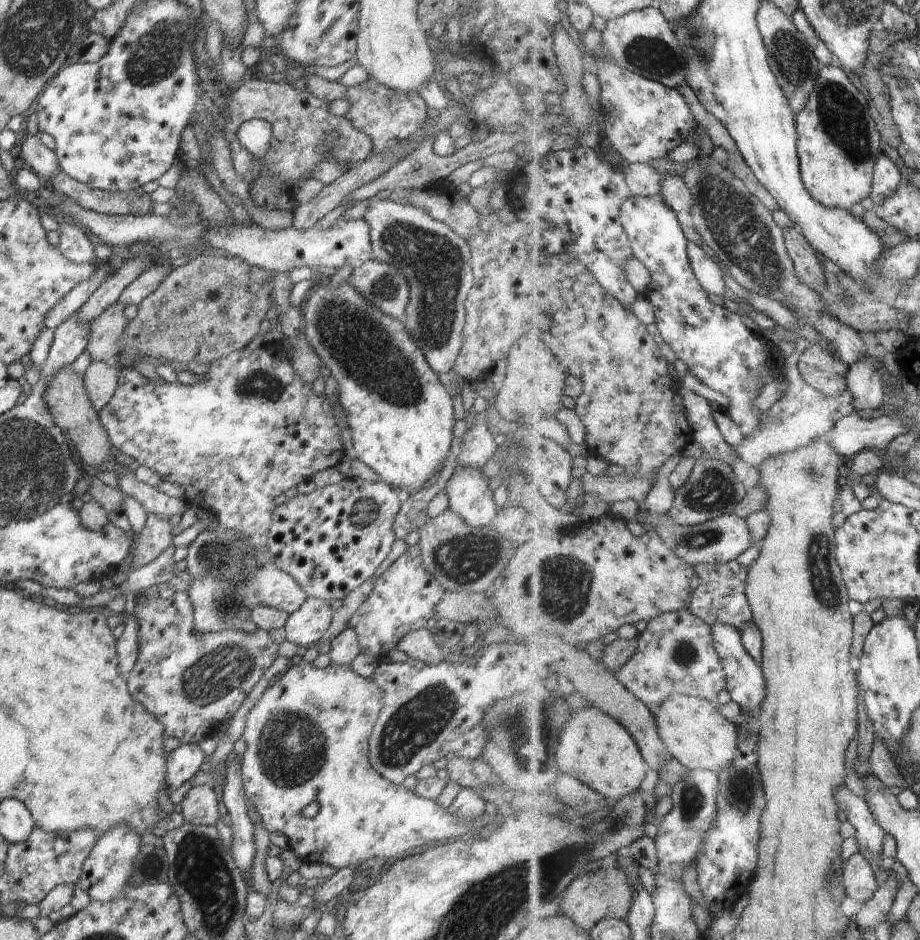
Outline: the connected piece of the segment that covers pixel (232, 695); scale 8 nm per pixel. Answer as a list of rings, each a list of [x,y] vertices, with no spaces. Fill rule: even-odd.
[[[175,592],[171,600],[160,597],[157,600],[134,599],[130,609],[131,615],[138,616],[139,620],[140,650],[134,668],[126,677],[128,692],[162,724],[164,736],[176,737],[181,743],[198,743],[207,737],[215,738],[222,722],[238,712],[252,688],[277,658],[278,644],[273,642],[268,631],[196,633],[193,609],[186,592]]]

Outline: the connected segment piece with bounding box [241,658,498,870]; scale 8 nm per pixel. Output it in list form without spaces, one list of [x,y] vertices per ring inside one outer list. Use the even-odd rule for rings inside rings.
[[[300,658],[294,660],[289,667],[282,672],[266,689],[260,700],[254,705],[247,715],[245,723],[245,732],[242,735],[244,744],[246,744],[246,752],[242,754],[241,774],[243,778],[243,787],[245,788],[245,797],[250,804],[260,814],[261,823],[264,828],[272,834],[273,832],[280,832],[288,839],[288,849],[296,853],[296,856],[302,862],[313,862],[318,864],[327,864],[336,870],[346,868],[346,866],[354,866],[354,864],[361,864],[368,858],[388,858],[401,859],[401,854],[407,850],[412,850],[422,844],[430,844],[433,842],[447,842],[448,840],[459,839],[462,834],[468,834],[472,830],[477,830],[479,833],[482,828],[493,829],[496,822],[496,817],[491,817],[488,813],[484,813],[478,820],[468,822],[464,818],[458,818],[454,814],[450,814],[447,808],[436,804],[433,800],[428,800],[418,796],[404,787],[404,785],[396,786],[390,784],[388,780],[382,778],[380,774],[372,768],[368,760],[369,753],[369,736],[372,729],[378,720],[380,710],[382,710],[382,690],[373,678],[364,678],[358,676],[350,666],[336,666],[336,664],[328,665],[326,668],[316,669],[312,668],[312,664],[304,662]],[[308,804],[318,804],[318,813],[313,818],[306,818],[302,816],[302,810]]]

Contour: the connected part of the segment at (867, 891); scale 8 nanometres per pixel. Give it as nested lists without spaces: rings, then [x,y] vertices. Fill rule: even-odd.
[[[862,851],[847,862],[844,870],[847,894],[863,905],[875,898],[881,884],[875,868]]]

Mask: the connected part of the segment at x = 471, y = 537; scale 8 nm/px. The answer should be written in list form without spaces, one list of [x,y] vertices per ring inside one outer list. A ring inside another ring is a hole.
[[[449,508],[440,516],[430,519],[419,529],[419,552],[423,568],[436,578],[446,592],[484,593],[508,567],[514,557],[516,545],[502,539],[493,526],[480,529],[468,527]]]

